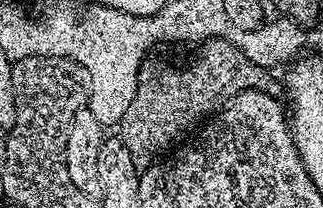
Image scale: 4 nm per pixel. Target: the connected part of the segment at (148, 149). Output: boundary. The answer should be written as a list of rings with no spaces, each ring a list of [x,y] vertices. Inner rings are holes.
[[[209,38],[195,49],[196,60],[185,67],[171,67],[152,57],[141,63],[140,83],[136,87],[134,101],[126,105],[126,113],[122,113],[118,124],[118,138],[126,145],[133,163],[147,165],[163,156],[173,144],[183,140],[193,128],[223,107],[235,91],[269,90],[269,72],[251,63],[230,41]]]

